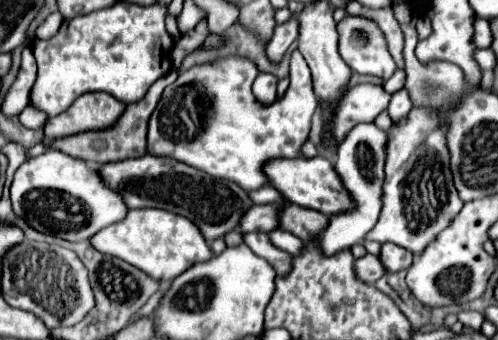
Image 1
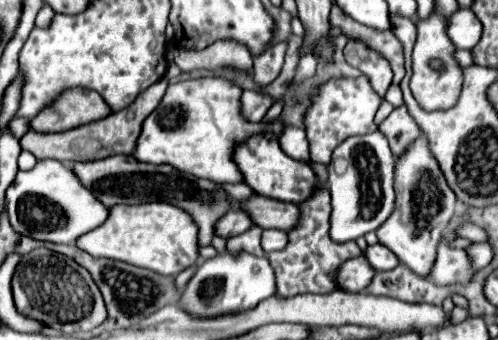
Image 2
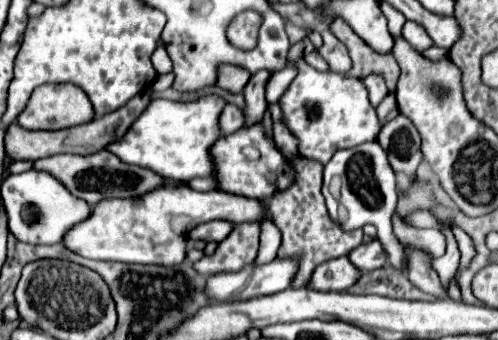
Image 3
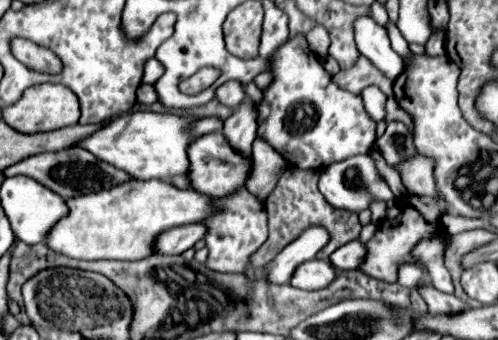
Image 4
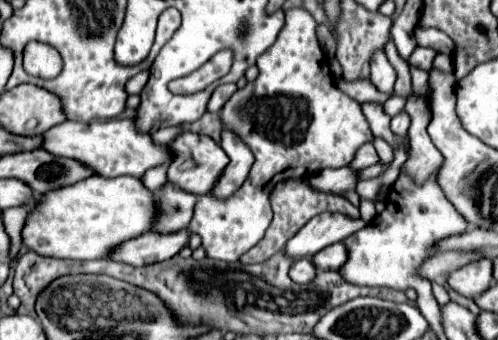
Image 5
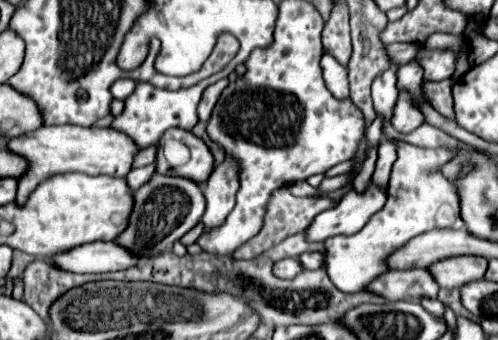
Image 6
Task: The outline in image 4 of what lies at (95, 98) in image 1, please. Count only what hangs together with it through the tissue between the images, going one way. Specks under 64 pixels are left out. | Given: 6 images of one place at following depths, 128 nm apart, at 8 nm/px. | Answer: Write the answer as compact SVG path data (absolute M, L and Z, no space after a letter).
M40 84L40 86L26 88L22 92L22 98L18 100L18 104L4 106L2 118L8 126L12 126L14 130L18 130L22 134L48 132L48 130L58 130L58 128L76 124L80 118L80 104L78 104L78 98L72 94L72 90L68 90L66 86L62 86L62 84Z

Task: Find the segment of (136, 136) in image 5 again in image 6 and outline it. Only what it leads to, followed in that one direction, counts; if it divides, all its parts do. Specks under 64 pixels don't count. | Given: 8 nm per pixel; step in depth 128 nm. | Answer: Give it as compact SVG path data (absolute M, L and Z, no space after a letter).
M42 126L36 132L26 132L6 142L10 152L24 156L28 160L28 172L18 180L16 202L24 204L28 194L48 176L56 172L82 172L82 174L108 174L116 178L126 178L130 172L134 154L138 152L136 144L122 132L112 128L82 128L82 126Z

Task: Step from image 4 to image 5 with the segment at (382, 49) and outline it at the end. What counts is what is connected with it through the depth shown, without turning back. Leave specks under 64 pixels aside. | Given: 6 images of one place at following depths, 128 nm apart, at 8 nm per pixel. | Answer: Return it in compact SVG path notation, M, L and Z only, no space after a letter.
M376 52L376 56L372 56L370 66L372 66L372 74L370 74L372 84L384 94L392 94L392 88L394 88L394 82L396 82L396 70L388 62L386 54Z

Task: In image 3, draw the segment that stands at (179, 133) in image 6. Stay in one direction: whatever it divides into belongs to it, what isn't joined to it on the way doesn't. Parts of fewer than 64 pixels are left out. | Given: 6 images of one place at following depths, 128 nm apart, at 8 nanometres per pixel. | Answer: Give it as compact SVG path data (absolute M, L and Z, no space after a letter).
M262 124L234 132L230 136L220 136L216 144L212 144L212 164L216 164L216 188L236 196L270 198L274 192L288 188L294 180L292 166L280 154L274 140L264 136Z

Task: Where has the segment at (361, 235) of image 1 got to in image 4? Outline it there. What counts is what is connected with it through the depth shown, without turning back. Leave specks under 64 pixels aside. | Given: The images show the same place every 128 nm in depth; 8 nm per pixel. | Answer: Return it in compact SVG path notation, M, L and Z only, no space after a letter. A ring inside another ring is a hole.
M370 154L352 156L352 158L346 158L342 162L336 162L336 164L330 164L328 168L324 168L320 172L318 190L332 206L344 208L350 212L360 212L362 208L368 208L370 200L394 200L394 194L390 192L388 184L380 178ZM404 264L404 266L400 266L400 276L398 276L398 282L402 284L402 286L406 286L406 288L416 288L416 284L418 284L418 280L420 280L420 276L422 276L422 272L420 272L420 268L416 268L414 264Z

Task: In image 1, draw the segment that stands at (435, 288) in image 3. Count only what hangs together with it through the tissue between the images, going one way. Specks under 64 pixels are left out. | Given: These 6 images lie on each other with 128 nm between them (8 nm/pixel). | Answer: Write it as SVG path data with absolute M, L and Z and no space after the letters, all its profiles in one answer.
M412 108L402 124L392 126L386 146L386 180L384 208L380 220L366 240L380 244L392 242L420 256L424 248L456 218L464 202L460 200L450 172L450 156L446 148L446 126L436 112Z

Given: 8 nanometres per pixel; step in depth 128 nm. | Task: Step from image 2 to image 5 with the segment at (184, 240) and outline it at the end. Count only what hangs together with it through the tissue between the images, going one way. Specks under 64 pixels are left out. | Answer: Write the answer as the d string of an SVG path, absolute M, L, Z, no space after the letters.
M90 176L90 180L80 180L80 184L72 184L68 188L58 188L56 192L42 194L34 208L28 214L28 220L22 228L22 244L28 250L38 252L40 256L52 258L72 258L72 260L98 260L106 258L110 250L124 240L136 238L142 232L148 232L154 222L154 196L150 190L142 186L142 182L134 176Z

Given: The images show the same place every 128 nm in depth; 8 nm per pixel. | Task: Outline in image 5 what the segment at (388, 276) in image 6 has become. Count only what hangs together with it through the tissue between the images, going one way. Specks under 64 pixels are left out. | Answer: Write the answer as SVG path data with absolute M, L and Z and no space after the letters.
M444 252L444 254L428 258L426 264L420 266L420 274L426 280L444 286L446 284L444 280L448 278L450 272L454 272L456 268L460 268L472 260L478 260L478 258L482 258L482 256L476 252Z

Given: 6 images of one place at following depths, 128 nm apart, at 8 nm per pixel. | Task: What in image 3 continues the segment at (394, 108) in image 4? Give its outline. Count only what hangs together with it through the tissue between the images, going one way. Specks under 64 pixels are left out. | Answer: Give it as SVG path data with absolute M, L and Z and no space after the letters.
M388 94L382 102L380 102L380 106L376 108L376 112L378 112L378 118L384 122L386 120L386 116L392 112L396 108L396 100L394 100L394 96L392 94Z

